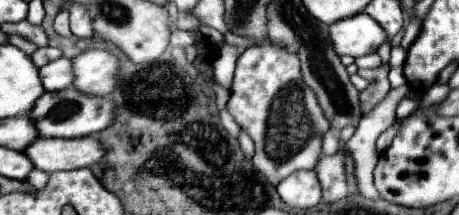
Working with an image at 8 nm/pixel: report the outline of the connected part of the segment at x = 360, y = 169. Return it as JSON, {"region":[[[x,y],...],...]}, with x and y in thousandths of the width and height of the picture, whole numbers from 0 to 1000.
{"region":[[[891,400],[874,419],[856,409],[843,456],[800,540],[786,549],[769,642],[756,660],[756,707],[769,744],[769,809],[778,828],[778,874],[795,921],[826,921],[826,893],[813,856],[813,791],[826,744],[826,698],[817,679],[826,623],[843,605],[861,567],[861,493],[874,456],[882,456]]]}

